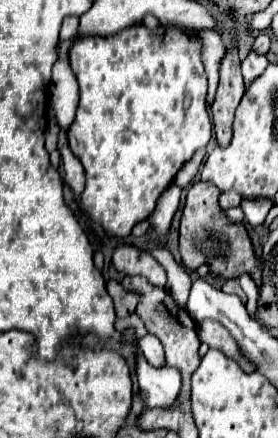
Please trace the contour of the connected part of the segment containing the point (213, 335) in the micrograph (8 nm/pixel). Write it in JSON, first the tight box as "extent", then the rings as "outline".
{"extent":[198,320,256,373],"outline":[[[202,320],[198,324],[198,337],[201,343],[206,343],[210,348],[221,350],[226,356],[236,360],[246,373],[255,371],[256,368],[242,356],[240,348],[236,346],[236,342],[230,338],[228,330],[220,322]]]}

